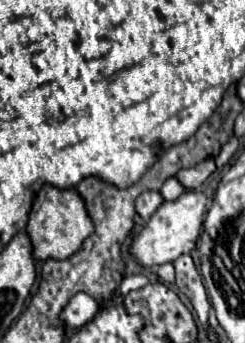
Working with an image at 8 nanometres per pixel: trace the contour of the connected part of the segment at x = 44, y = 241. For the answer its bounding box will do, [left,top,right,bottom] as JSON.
[25,184,93,260]

